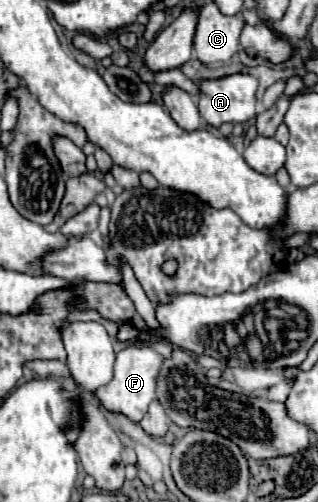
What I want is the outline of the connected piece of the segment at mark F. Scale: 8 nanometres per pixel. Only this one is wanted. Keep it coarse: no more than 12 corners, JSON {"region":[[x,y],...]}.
{"region":[[128,345],[96,391],[106,411],[138,423],[156,399],[160,353]]}

